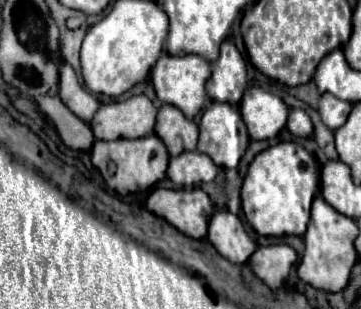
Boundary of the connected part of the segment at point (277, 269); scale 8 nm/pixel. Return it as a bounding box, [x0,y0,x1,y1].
[249,243,297,289]

